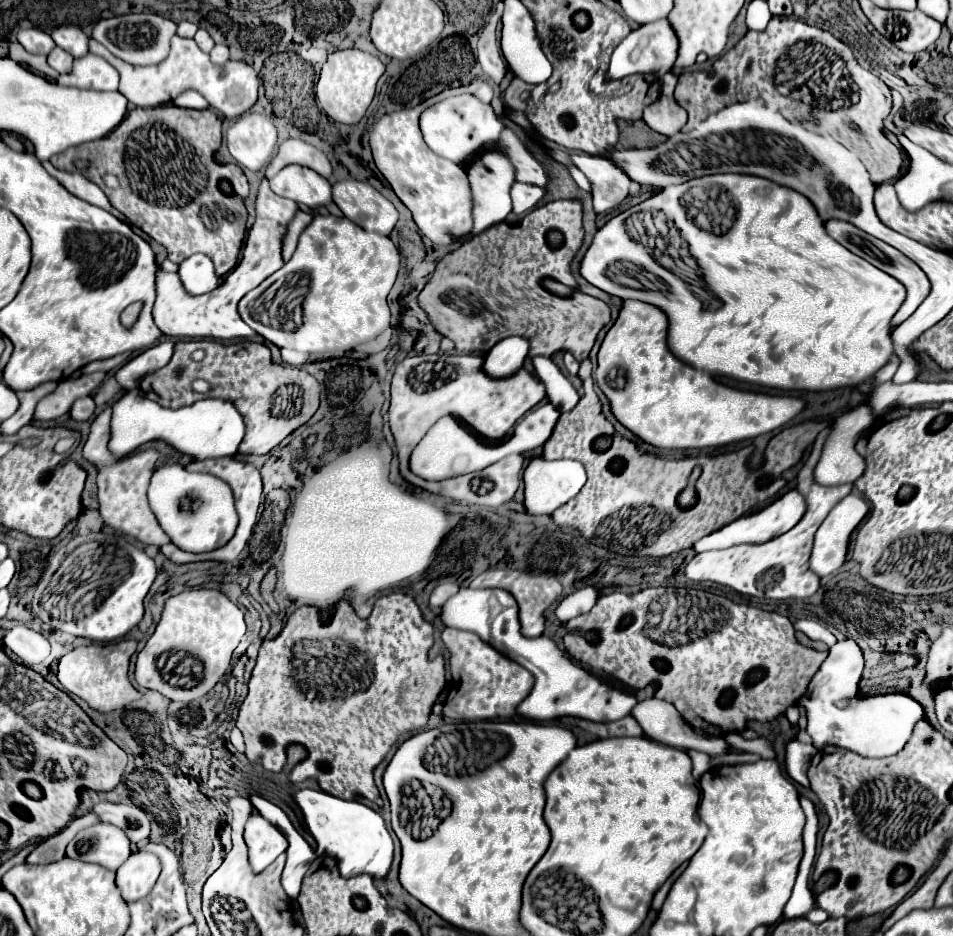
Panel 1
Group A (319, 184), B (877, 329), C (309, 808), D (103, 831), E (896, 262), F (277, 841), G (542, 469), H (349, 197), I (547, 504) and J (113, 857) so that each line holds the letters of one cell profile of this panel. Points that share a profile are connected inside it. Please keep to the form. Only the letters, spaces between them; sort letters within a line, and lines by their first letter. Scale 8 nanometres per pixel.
A
B
C
D J
E
F
G I
H

